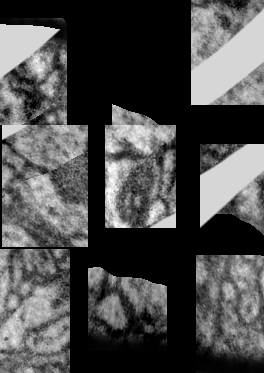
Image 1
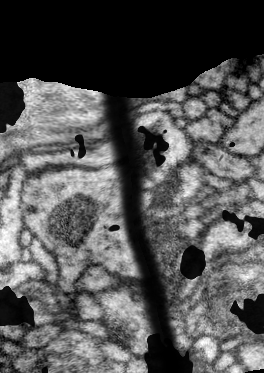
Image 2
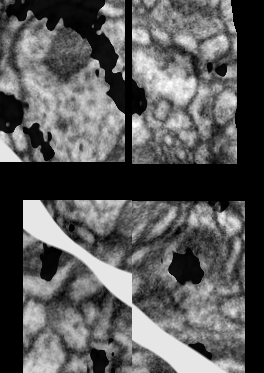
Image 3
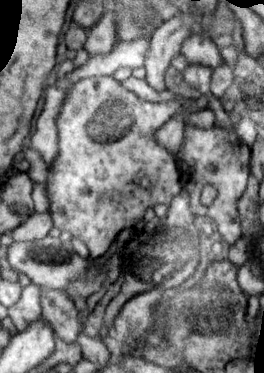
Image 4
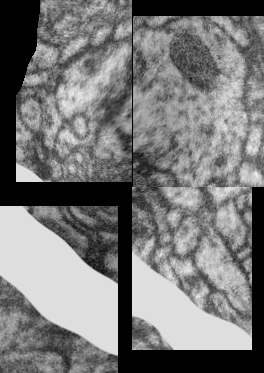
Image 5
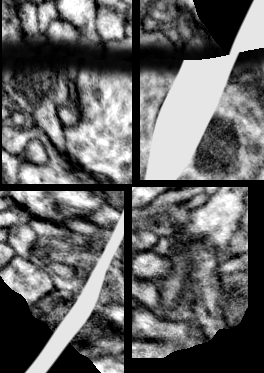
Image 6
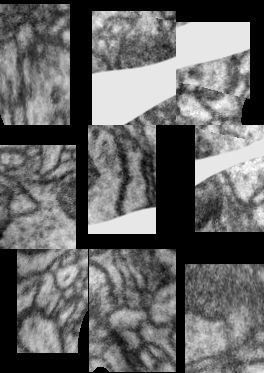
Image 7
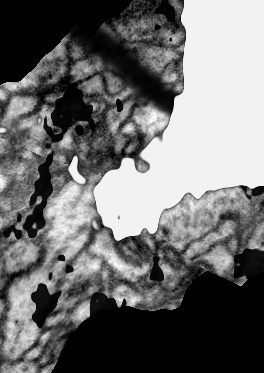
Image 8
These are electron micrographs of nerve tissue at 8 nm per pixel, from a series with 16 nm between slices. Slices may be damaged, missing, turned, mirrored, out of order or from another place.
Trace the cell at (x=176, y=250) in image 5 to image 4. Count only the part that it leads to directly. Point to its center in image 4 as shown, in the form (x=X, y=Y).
(x=56, y=306)

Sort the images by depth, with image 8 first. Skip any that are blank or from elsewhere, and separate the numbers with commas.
8, 1, 6, 5, 3, 2, 4, 7

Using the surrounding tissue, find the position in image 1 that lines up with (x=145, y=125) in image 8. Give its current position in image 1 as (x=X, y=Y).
(x=254, y=4)

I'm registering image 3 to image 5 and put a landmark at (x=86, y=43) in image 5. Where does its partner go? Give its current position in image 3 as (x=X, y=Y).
(x=175, y=42)

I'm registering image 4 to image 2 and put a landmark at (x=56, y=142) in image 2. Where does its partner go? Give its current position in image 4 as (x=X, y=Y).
(x=32, y=112)

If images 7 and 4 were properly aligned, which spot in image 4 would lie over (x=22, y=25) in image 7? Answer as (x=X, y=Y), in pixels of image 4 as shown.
(x=252, y=121)

